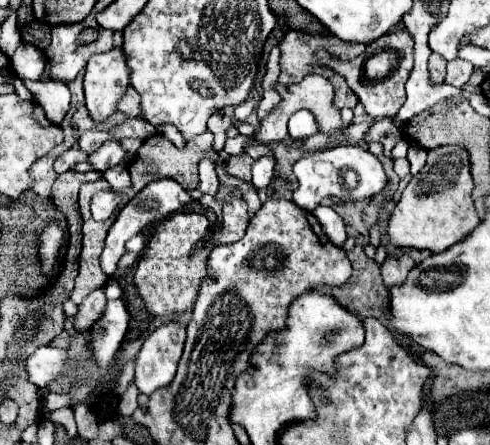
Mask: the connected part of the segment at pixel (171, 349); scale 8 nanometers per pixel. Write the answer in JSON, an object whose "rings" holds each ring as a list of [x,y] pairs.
{"rings":[[[167,321],[157,327],[143,343],[135,357],[133,383],[139,393],[153,393],[155,389],[169,385],[175,377],[179,357],[185,343],[185,325],[179,321]]]}

